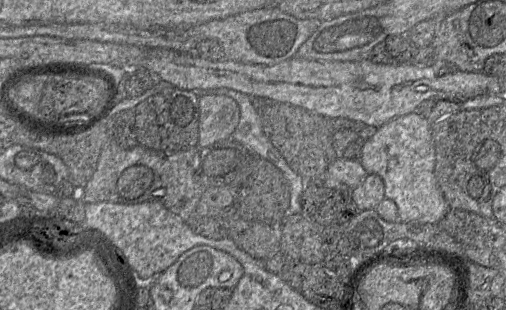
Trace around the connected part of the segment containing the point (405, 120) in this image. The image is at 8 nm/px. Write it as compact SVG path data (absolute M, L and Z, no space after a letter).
M412 112L378 127L375 134L362 145L361 165L368 174L382 178L385 197L396 203L398 219L403 222L438 224L450 209L435 177L431 127L428 119Z

